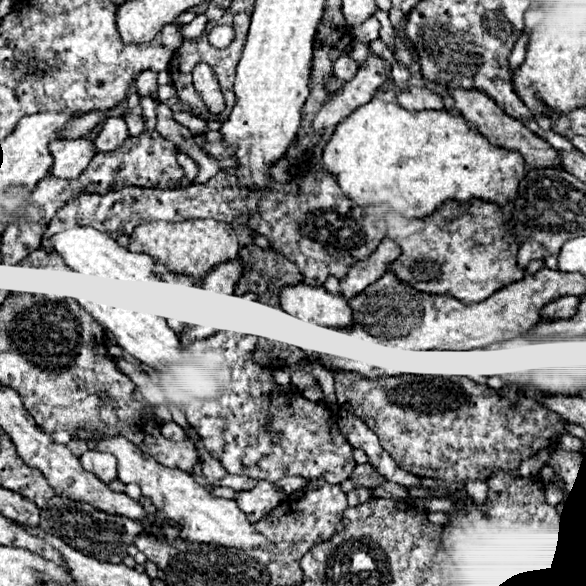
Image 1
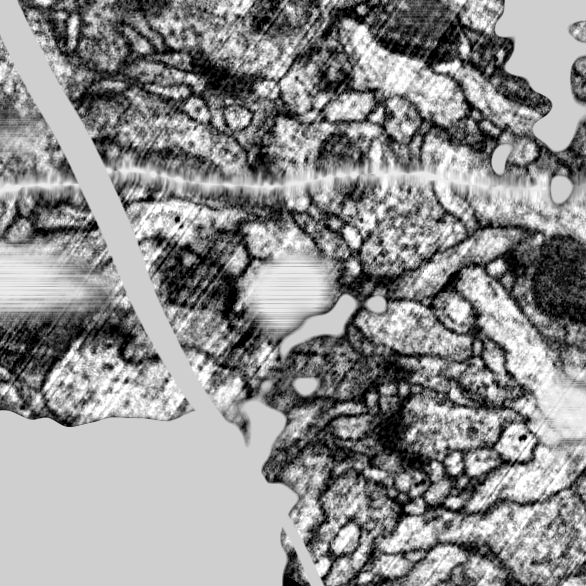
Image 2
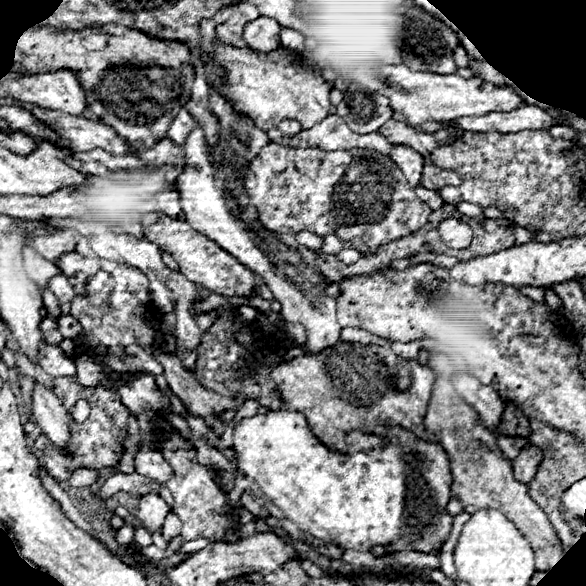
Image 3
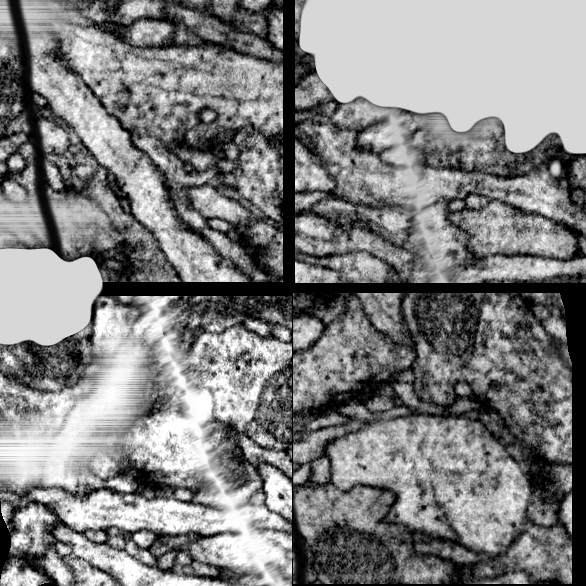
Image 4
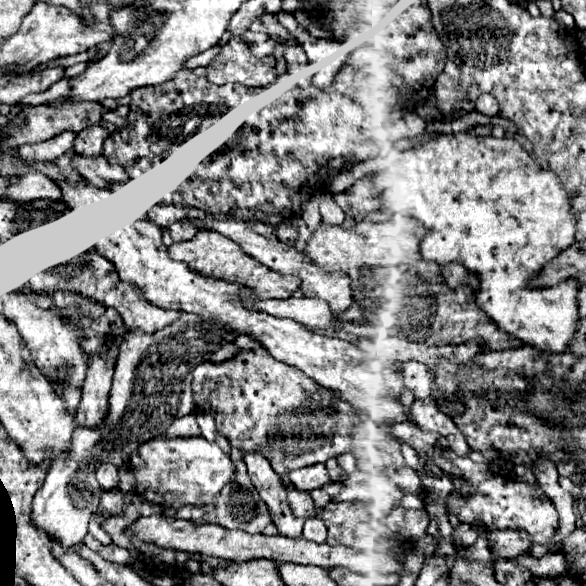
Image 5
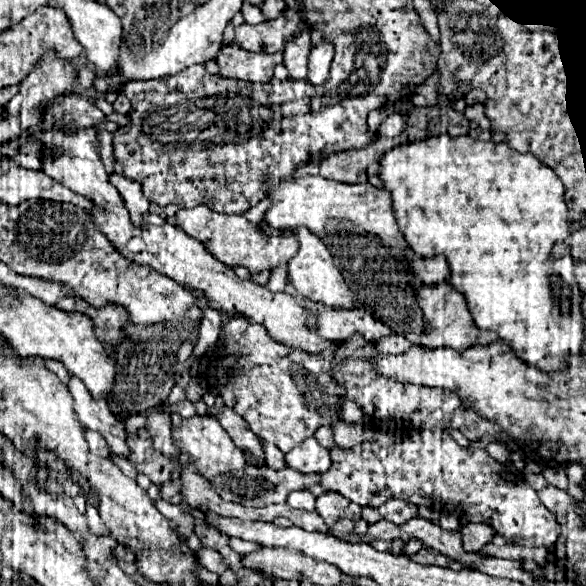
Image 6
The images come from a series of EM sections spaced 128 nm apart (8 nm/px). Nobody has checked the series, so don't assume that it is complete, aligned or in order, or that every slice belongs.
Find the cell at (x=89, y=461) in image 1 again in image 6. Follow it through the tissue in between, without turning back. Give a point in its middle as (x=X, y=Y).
(x=100, y=447)

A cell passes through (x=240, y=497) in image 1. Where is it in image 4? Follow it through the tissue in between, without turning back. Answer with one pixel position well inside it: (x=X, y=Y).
(x=2, y=150)

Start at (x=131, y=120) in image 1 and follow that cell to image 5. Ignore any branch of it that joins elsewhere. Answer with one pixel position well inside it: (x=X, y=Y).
(x=90, y=143)

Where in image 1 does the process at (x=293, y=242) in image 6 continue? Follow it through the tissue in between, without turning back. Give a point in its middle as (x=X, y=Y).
(x=186, y=248)

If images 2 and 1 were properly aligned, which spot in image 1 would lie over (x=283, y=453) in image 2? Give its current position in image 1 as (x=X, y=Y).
(x=296, y=112)

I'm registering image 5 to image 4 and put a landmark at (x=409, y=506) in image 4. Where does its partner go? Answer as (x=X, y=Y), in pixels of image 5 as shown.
(x=453, y=236)

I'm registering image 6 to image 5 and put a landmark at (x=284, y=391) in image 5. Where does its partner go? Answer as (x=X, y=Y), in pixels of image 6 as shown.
(x=275, y=371)

